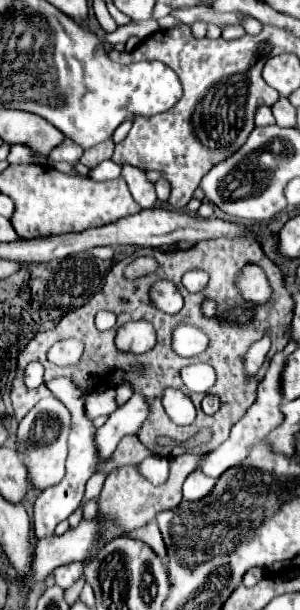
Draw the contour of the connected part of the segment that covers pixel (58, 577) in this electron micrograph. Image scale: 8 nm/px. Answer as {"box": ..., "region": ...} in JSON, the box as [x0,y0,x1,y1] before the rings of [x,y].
{"box":[52,563,82,589],"region":[[[80,563],[62,565],[62,567],[58,567],[58,569],[52,573],[52,575],[54,575],[54,583],[56,583],[58,587],[62,587],[62,589],[68,589],[68,587],[78,579],[80,571],[82,571],[82,565],[80,565]]]}

